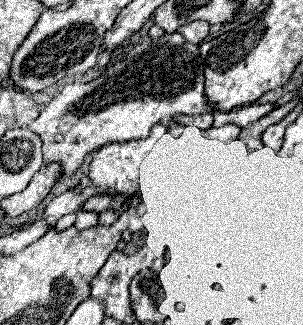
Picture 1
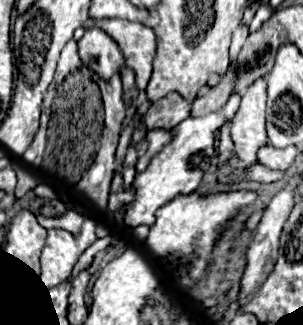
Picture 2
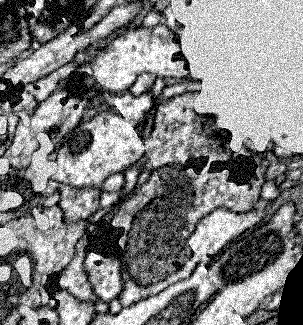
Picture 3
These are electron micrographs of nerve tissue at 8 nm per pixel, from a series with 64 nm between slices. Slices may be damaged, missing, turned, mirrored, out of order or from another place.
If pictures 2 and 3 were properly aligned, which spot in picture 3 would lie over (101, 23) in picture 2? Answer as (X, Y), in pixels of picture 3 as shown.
(94, 303)

